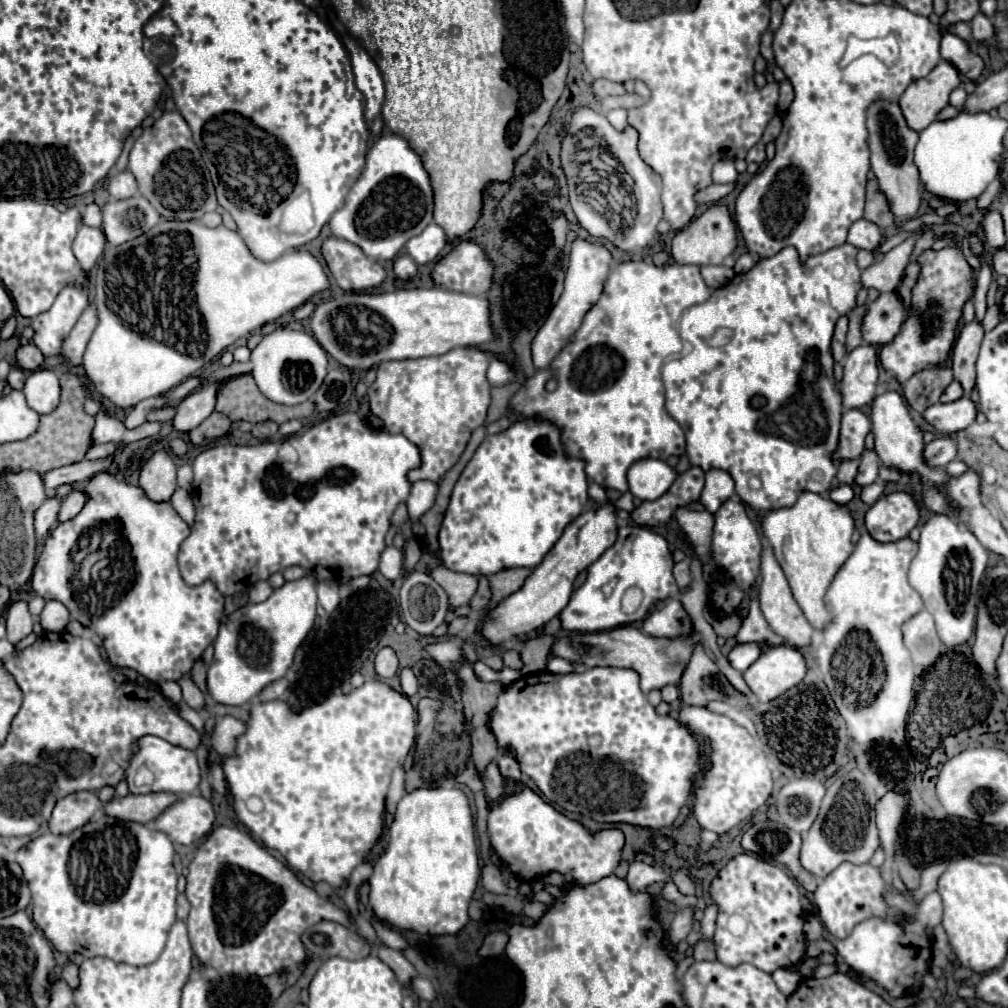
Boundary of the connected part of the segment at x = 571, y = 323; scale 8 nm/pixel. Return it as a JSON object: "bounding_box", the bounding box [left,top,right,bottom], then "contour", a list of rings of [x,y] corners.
{"bounding_box":[532,238,612,368],"contour":[[[580,238],[572,240],[570,260],[568,260],[568,270],[566,270],[566,280],[564,280],[564,292],[532,342],[532,358],[534,358],[536,368],[546,368],[554,360],[554,356],[560,352],[560,348],[568,344],[568,338],[574,336],[574,332],[580,328],[584,316],[598,302],[602,294],[604,282],[610,272],[610,262],[612,262],[612,254],[606,246],[580,240]]]}

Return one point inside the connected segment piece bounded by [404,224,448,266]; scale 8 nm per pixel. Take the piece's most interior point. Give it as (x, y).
(422, 249)

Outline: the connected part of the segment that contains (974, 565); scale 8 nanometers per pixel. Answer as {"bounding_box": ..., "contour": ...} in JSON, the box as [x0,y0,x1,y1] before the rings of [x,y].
{"bounding_box":[910,512,988,646],"contour":[[[932,512],[922,526],[918,544],[918,554],[910,564],[910,584],[922,596],[924,608],[934,616],[940,640],[946,646],[964,644],[974,634],[978,590],[988,566],[988,550],[966,526],[948,514],[936,512]]]}

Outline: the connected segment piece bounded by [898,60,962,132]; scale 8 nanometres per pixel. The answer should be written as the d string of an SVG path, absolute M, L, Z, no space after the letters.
M940 60L940 64L936 64L936 68L932 68L932 72L920 80L914 80L906 90L904 94L900 96L898 104L902 108L902 114L908 122L908 126L912 130L924 130L926 126L930 126L934 120L936 120L936 114L948 104L948 98L950 98L950 92L954 88L958 88L962 84L960 80L960 72L956 70L954 64L950 64L948 60Z

